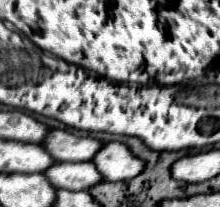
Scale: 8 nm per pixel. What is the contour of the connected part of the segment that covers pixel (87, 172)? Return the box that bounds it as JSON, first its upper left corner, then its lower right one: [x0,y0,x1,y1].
[43,163,103,191]

